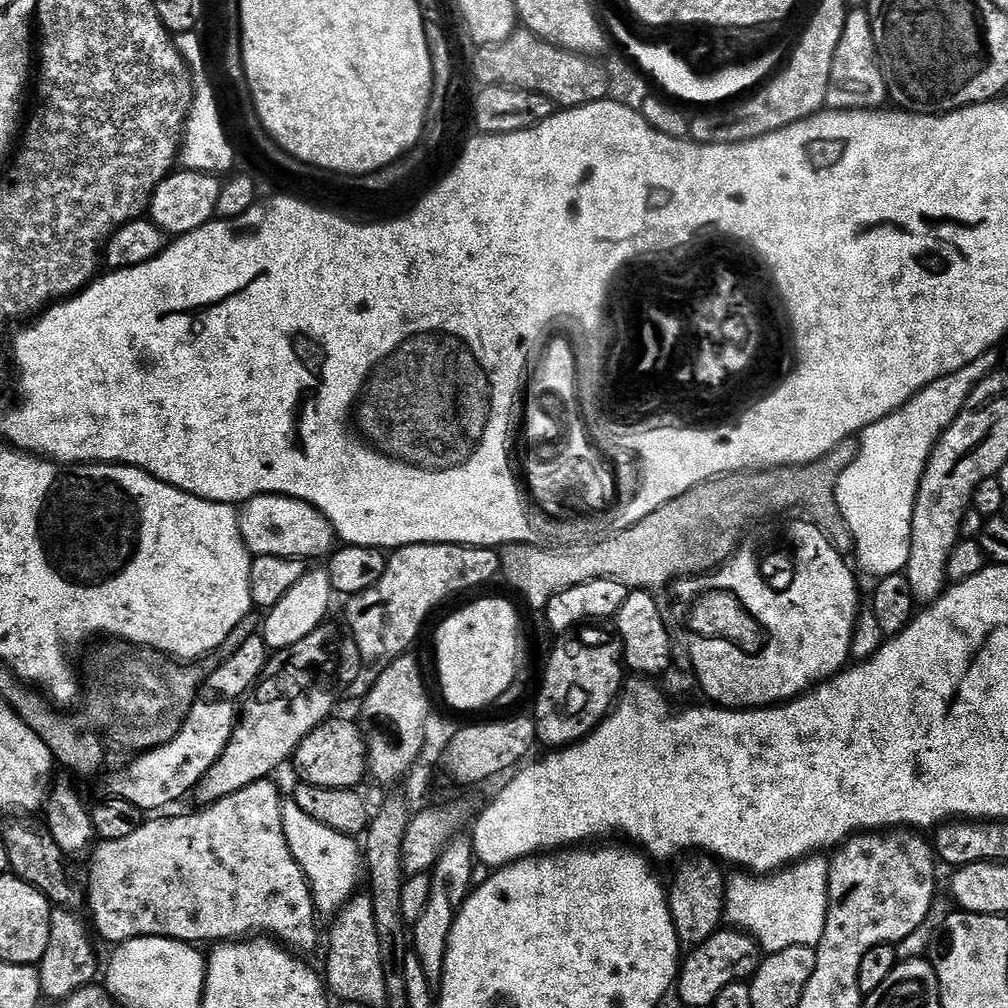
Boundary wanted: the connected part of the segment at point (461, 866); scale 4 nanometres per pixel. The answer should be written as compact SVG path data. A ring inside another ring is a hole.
M453 835L440 851L436 864L430 873L430 900L426 902L426 910L422 910L422 918L411 929L410 944L416 953L418 962L422 962L422 971L426 973L426 982L439 985L446 962L446 946L448 935L454 926L456 911L462 907L464 900L474 887L472 880L472 864L477 863L474 845L467 835Z

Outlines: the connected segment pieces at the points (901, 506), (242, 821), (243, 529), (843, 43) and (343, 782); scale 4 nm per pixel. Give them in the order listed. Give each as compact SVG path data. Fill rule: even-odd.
M993 350L974 358L970 366L958 370L949 376L943 376L926 386L917 396L911 396L901 408L894 410L886 418L874 422L870 427L859 433L860 449L858 458L842 470L842 478L838 478L836 497L838 510L842 510L842 518L846 518L846 526L850 526L852 543L854 545L855 563L860 563L859 571L871 578L882 576L899 576L908 567L910 558L910 542L912 541L912 519L914 518L914 502L918 494L920 479L932 448L938 438L958 418L958 414L968 403L968 397L974 389L993 372L1001 367L999 351Z
M271 779L259 780L256 784L251 784L246 786L242 790L238 790L234 794L229 796L223 796L222 799L216 801L214 804L209 804L207 806L201 807L200 812L192 812L189 816L168 816L165 820L156 820L160 818L148 818L145 819L142 826L138 826L138 830L134 830L134 834L130 834L130 838L118 838L117 840L100 840L99 843L95 845L94 853L96 852L96 861L92 864L92 877L88 880L88 888L86 884L86 900L90 905L93 904L96 907L96 932L104 940L109 940L109 945L115 946L118 944L125 944L127 940L133 940L134 938L142 938L143 936L164 936L167 940L183 940L185 942L200 942L196 940L212 940L211 942L236 942L241 938L251 937L253 934L263 934L268 938L275 938L285 949L291 950L296 954L304 954L300 952L312 952L316 948L316 943L321 943L322 932L320 934L319 930L316 929L316 916L318 917L318 909L315 900L312 899L312 890L308 887L308 879L304 877L304 871L298 866L298 862L294 858L294 854L290 850L288 845L288 839L284 833L284 808L282 805L282 795L278 789L272 785L273 781Z
M261 494L253 500L243 501L238 515L240 537L244 539L244 544L253 557L295 556L309 558L308 556L320 555L323 557L333 547L334 533L332 527L328 525L328 520L314 506L301 500L295 500L289 496Z
M853 7L846 18L846 30L842 30L838 50L834 50L827 107L837 112L866 112L883 109L888 99L888 87L876 56L872 20L863 7Z
M336 719L325 720L297 746L294 765L296 764L296 772L303 783L313 784L319 788L356 788L359 780L366 776L366 749L361 729L348 720Z

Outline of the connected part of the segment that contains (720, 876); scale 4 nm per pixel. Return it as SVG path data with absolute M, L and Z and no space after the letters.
M700 854L697 857L697 860L686 861L677 870L676 881L673 882L672 888L670 884L667 889L674 930L681 945L688 950L702 946L702 942L710 939L715 932L721 931L726 920L724 915L726 875L724 876L723 872L725 869L707 854Z

